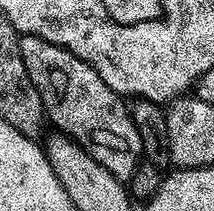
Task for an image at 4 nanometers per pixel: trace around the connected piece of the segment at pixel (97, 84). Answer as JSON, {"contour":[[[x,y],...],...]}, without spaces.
{"contour":[[[20,35],[19,44],[21,45],[21,61],[25,61],[25,69],[33,81],[37,93],[41,93],[43,110],[50,126],[52,123],[55,126],[52,128],[56,132],[69,136],[73,142],[81,145],[81,149],[85,149],[85,153],[89,153],[89,157],[93,157],[101,165],[105,165],[105,169],[109,169],[109,173],[113,173],[113,177],[124,181],[131,179],[143,159],[143,150],[141,149],[139,127],[133,121],[131,108],[125,102],[124,96],[109,89],[109,85],[105,85],[105,81],[101,81],[97,69],[93,69],[88,63],[81,61],[81,57],[69,53],[63,47],[58,47],[41,37],[32,35]]]}

